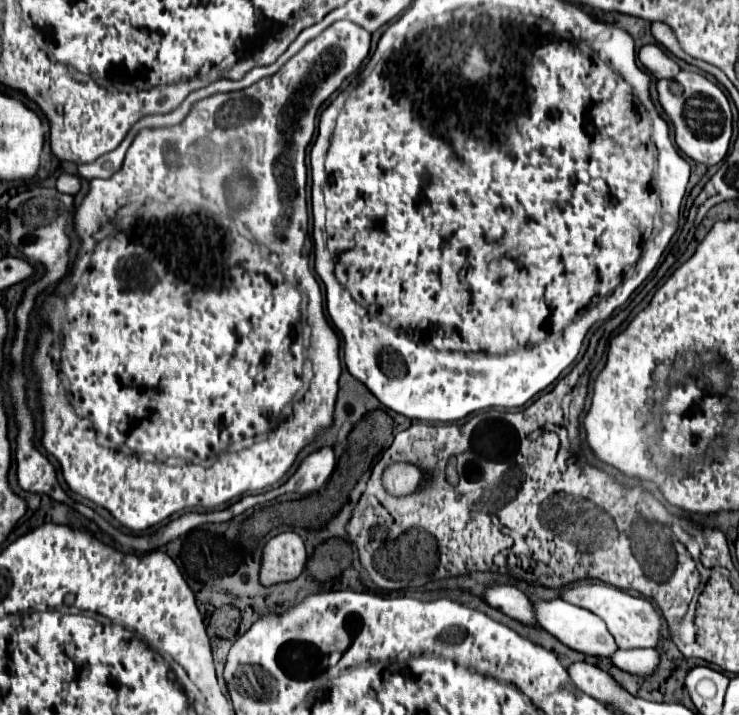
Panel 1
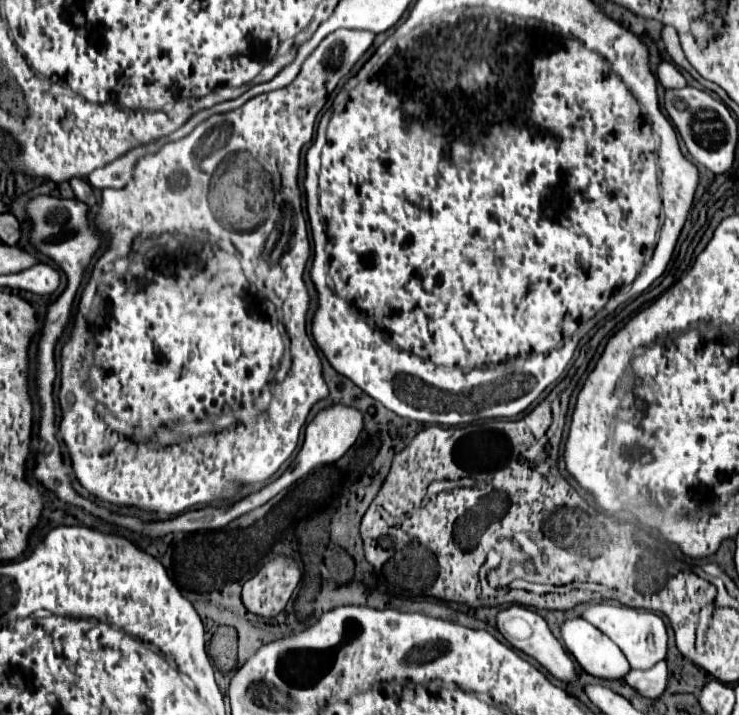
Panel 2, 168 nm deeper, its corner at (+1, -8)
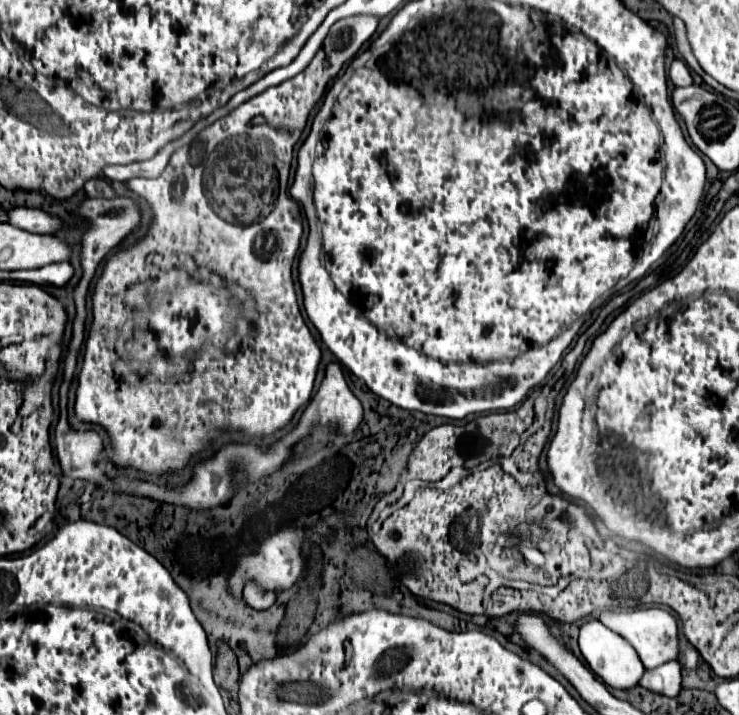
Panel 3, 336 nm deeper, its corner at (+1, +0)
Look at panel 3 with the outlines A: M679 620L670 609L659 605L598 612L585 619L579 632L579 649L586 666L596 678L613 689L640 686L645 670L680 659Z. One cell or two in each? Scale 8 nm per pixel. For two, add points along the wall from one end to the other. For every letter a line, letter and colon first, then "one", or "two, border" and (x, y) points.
A: two, border (596, 616), (598, 620), (610, 629), (618, 632), (632, 646), (645, 669)

